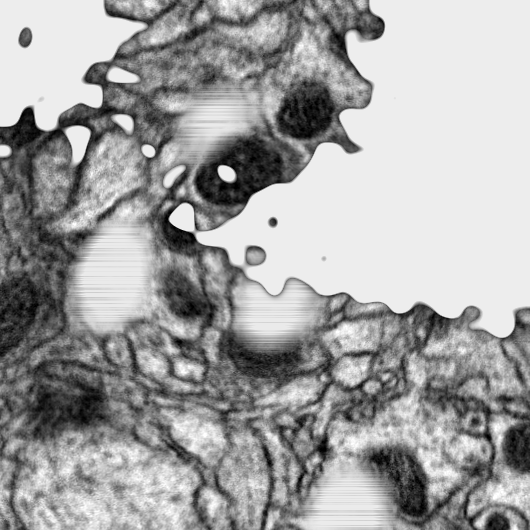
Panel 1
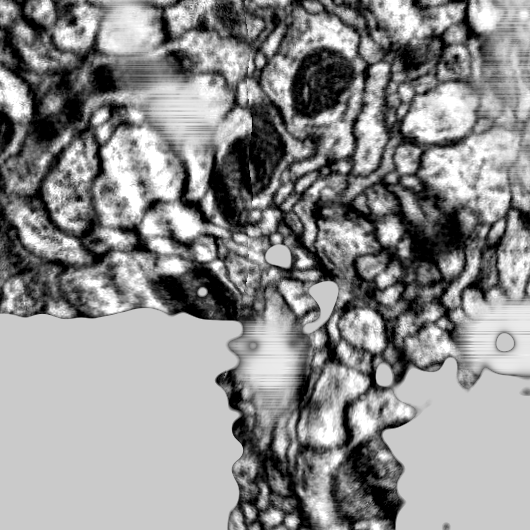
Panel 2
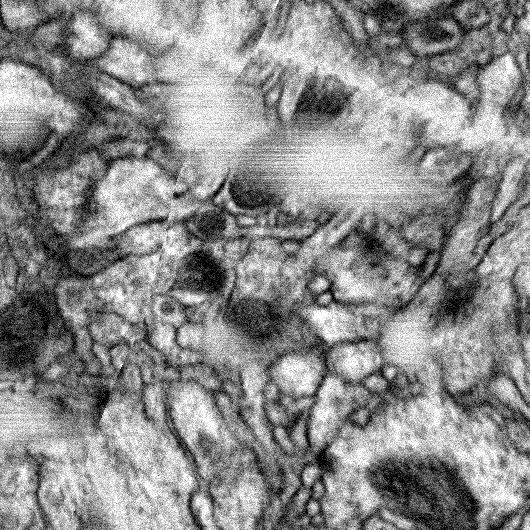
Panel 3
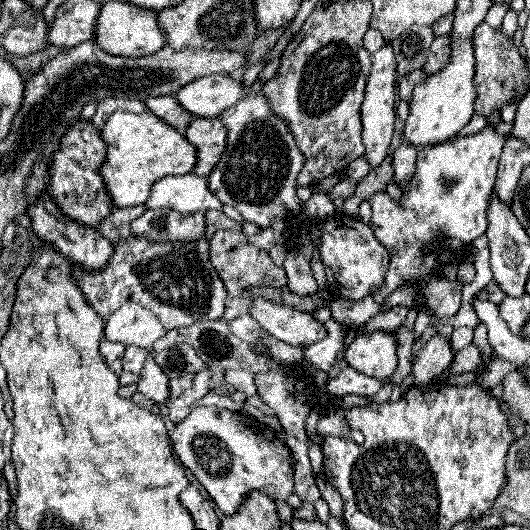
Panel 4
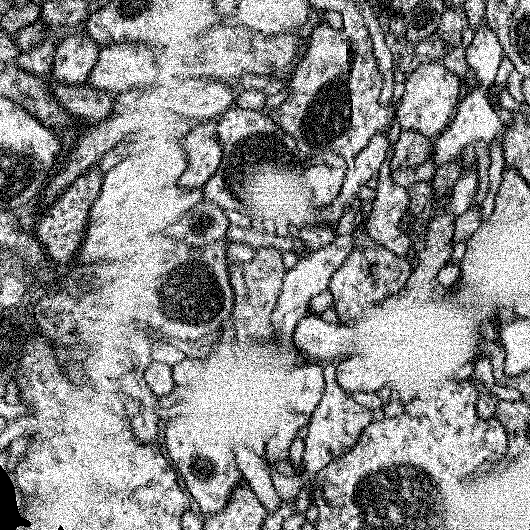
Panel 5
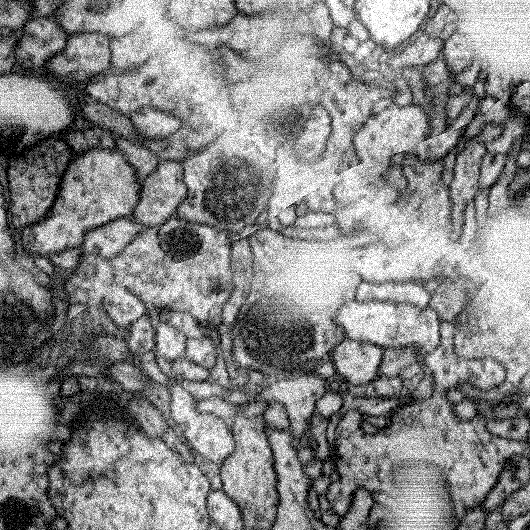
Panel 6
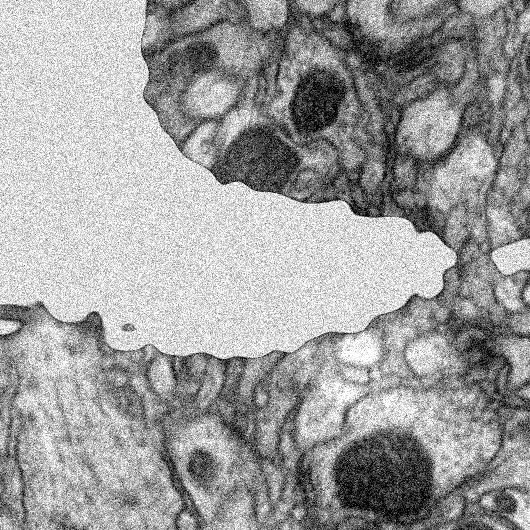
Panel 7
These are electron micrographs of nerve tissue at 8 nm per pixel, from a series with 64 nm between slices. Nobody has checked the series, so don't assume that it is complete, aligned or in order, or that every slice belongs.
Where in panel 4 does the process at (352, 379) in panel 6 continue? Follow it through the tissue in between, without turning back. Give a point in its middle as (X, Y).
(378, 355)

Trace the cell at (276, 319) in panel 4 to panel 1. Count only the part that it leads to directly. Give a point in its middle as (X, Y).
(363, 336)

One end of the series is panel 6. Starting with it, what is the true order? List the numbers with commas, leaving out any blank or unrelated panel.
6, 1, 3, 5, 7, 2, 4

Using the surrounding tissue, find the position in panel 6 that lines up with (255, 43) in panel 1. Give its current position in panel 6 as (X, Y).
(233, 50)

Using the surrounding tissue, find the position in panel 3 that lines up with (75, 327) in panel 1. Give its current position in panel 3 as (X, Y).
(84, 341)

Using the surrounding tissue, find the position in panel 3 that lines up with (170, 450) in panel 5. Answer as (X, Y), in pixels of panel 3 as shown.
(179, 425)

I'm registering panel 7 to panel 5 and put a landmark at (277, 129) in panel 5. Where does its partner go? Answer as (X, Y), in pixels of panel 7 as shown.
(268, 126)

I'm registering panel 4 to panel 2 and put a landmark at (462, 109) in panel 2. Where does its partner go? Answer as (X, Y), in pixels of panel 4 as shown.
(454, 106)

